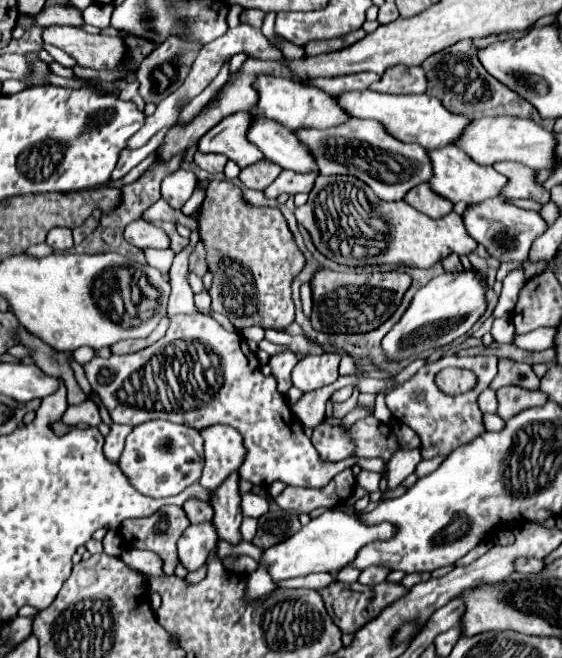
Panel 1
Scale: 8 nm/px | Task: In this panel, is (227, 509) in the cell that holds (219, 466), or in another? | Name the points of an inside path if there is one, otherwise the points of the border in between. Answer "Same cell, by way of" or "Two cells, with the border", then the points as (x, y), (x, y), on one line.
Two cells, with the border (211, 492), (219, 488), (219, 486), (223, 484), (223, 482), (227, 480), (227, 478), (231, 476), (233, 472), (239, 470)

